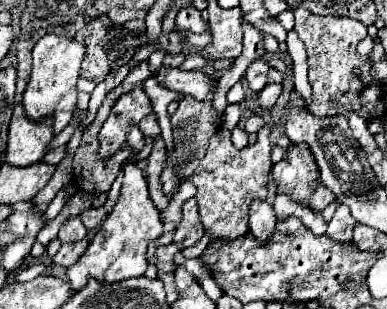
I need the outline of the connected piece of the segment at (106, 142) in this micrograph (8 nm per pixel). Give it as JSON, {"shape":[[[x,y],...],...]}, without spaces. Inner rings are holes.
{"shape":[[[136,86],[130,94],[122,94],[114,102],[110,116],[98,134],[100,158],[110,158],[124,146],[140,152],[144,148],[144,136],[138,128],[138,122],[150,112],[150,98],[144,94],[142,86]]]}

